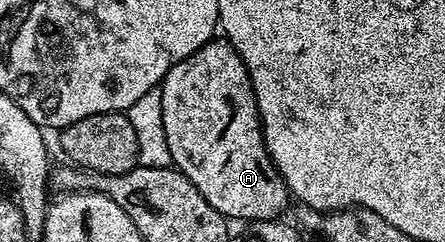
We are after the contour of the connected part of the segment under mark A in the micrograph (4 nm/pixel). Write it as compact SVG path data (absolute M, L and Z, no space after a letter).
M227 40L206 43L198 48L198 52L186 56L186 60L174 64L170 72L166 72L159 88L162 92L162 120L172 166L181 170L190 184L202 192L206 204L229 220L245 218L248 224L279 219L290 206L288 185L282 180L264 146L264 129L260 127L260 113L252 81L236 49Z

